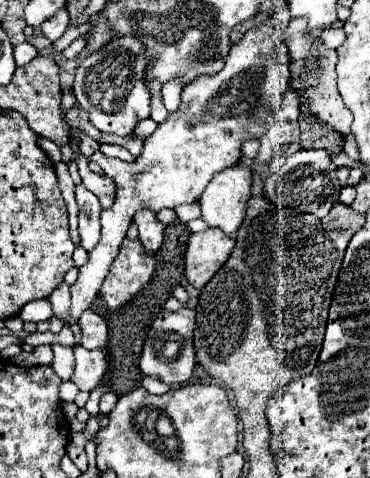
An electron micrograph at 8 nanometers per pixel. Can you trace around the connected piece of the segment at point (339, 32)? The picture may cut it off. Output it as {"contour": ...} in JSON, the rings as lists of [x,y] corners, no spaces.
{"contour":[[[343,28],[326,29],[320,35],[320,40],[326,48],[335,49],[344,42],[346,38]]]}

